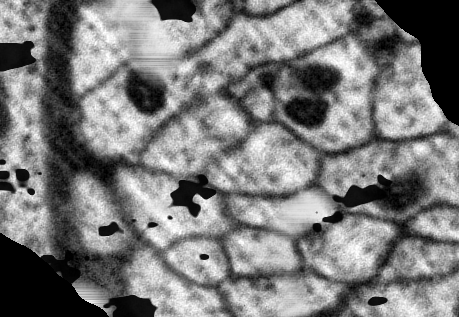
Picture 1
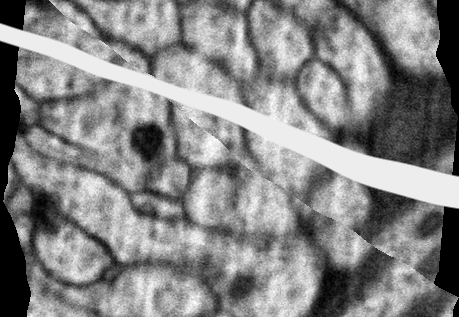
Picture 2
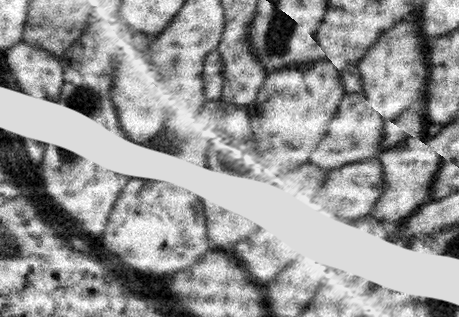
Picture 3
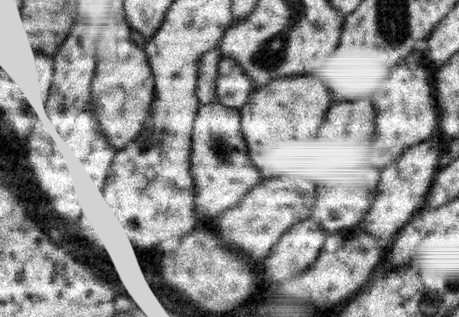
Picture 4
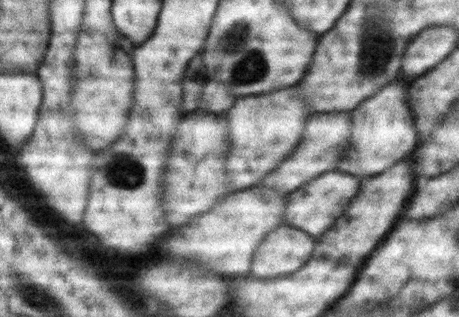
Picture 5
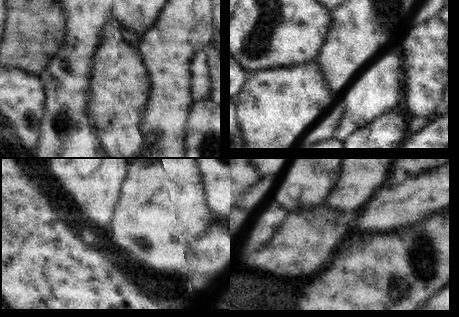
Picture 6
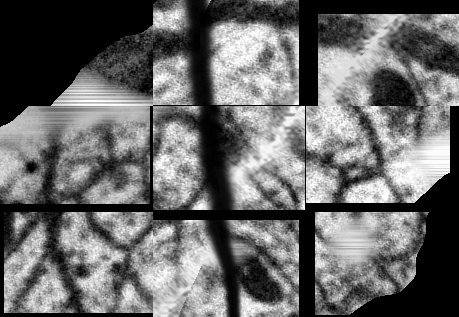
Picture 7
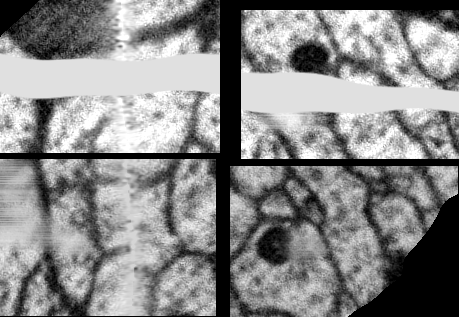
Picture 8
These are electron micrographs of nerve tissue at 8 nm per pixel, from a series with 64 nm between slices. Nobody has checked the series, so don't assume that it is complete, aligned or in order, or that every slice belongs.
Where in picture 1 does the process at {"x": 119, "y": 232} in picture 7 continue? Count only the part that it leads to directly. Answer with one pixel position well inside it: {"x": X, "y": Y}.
{"x": 249, "y": 251}

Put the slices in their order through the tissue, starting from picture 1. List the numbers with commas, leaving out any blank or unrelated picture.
1, 5, 8, 2, 4, 6, 3, 7

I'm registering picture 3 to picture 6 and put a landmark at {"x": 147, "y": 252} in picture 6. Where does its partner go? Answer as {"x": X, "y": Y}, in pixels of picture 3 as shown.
{"x": 134, "y": 257}

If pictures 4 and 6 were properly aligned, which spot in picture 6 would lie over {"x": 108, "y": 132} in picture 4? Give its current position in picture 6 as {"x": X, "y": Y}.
{"x": 107, "y": 150}

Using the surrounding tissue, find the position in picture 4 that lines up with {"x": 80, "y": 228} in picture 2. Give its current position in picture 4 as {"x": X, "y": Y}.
{"x": 169, "y": 3}

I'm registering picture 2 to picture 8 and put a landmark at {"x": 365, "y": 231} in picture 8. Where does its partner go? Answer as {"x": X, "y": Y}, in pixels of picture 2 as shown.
{"x": 94, "y": 224}

